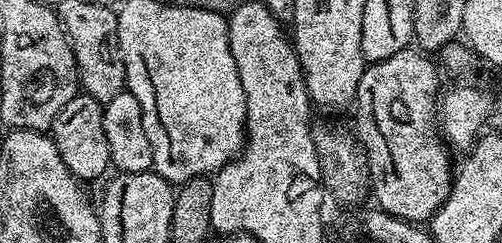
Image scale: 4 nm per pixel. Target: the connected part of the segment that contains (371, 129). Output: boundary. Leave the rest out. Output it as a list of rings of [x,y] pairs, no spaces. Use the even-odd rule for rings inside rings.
[[[407,48],[396,52],[396,56],[388,56],[379,62],[369,63],[363,69],[360,76],[360,84],[358,85],[358,96],[353,103],[354,118],[358,121],[358,130],[356,126],[356,134],[363,146],[366,147],[366,159],[370,165],[370,181],[372,183],[372,198],[375,198],[377,209],[384,210],[394,217],[401,218],[403,221],[413,224],[426,224],[433,218],[435,212],[444,204],[446,197],[450,195],[450,183],[452,181],[452,166],[450,170],[450,154],[447,143],[444,141],[440,133],[440,89],[438,90],[438,74],[439,67],[436,65],[435,59],[427,56],[421,49]]]

